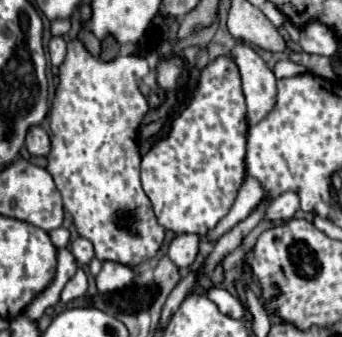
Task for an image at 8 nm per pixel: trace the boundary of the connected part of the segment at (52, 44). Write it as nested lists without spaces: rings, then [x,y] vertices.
[[[53,37],[49,41],[49,59],[51,59],[51,65],[61,65],[63,59],[65,59],[65,53],[67,53],[67,47],[65,47],[65,41],[63,37]]]

